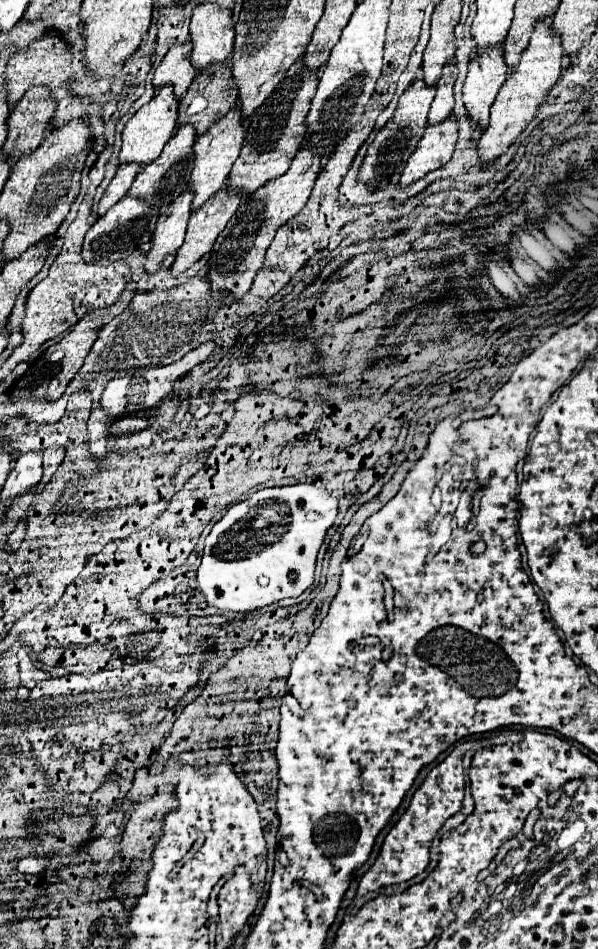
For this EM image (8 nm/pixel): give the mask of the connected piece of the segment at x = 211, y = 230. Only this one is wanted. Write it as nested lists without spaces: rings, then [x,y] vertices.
[[[223,185],[205,205],[201,205],[189,219],[189,229],[185,235],[185,243],[175,255],[175,263],[171,267],[173,275],[181,275],[185,269],[195,265],[207,251],[211,251],[215,239],[225,229],[227,221],[235,215],[241,203],[239,193],[231,193],[227,185]]]

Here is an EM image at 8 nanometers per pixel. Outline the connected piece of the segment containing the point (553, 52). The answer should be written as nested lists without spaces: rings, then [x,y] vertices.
[[[549,19],[537,21],[527,49],[521,53],[521,59],[509,79],[503,83],[503,89],[497,93],[497,99],[491,107],[491,121],[487,129],[481,133],[479,139],[479,157],[485,167],[489,167],[495,157],[505,153],[505,149],[515,141],[515,137],[531,123],[537,115],[541,101],[547,97],[549,89],[561,75],[561,61],[563,61],[563,47],[561,47],[561,33],[553,29]]]

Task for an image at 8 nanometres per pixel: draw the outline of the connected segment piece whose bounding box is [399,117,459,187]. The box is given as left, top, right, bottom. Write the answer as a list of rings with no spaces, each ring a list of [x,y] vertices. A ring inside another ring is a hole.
[[[449,117],[425,129],[417,149],[405,163],[405,169],[399,181],[401,187],[411,185],[413,181],[421,179],[433,169],[439,169],[451,159],[457,143],[457,129],[459,129],[459,123],[455,117]]]

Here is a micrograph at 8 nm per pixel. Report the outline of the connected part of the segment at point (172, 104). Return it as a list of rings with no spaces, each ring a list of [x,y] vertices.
[[[163,85],[157,95],[143,105],[125,125],[123,129],[123,147],[119,153],[121,163],[141,163],[149,165],[151,161],[157,159],[157,155],[163,151],[167,141],[173,137],[175,127],[177,127],[177,117],[179,117],[179,105],[181,101],[175,97],[171,85]]]

